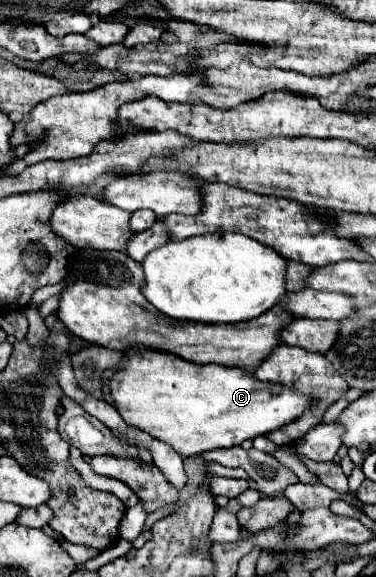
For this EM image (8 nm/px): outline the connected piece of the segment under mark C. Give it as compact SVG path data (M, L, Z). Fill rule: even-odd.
M138 347L138 351L126 351L126 363L122 363L118 371L112 371L110 379L104 379L104 401L114 405L128 425L162 439L184 457L218 447L236 447L246 439L256 439L270 431L282 429L286 423L292 423L316 403L312 397L288 389L286 385L258 381L250 371L244 369L196 365L164 351L146 351L146 347Z

